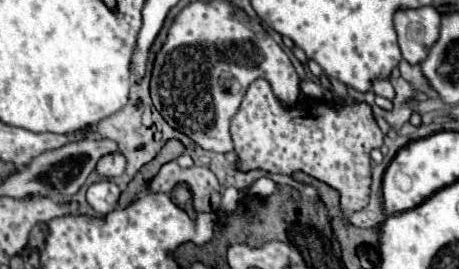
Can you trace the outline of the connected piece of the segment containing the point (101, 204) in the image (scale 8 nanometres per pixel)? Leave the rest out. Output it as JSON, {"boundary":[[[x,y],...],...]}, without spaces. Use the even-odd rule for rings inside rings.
{"boundary":[[[101,180],[101,182],[89,186],[87,202],[99,216],[105,216],[119,206],[119,194],[121,194],[121,190],[117,188],[117,184]]]}

